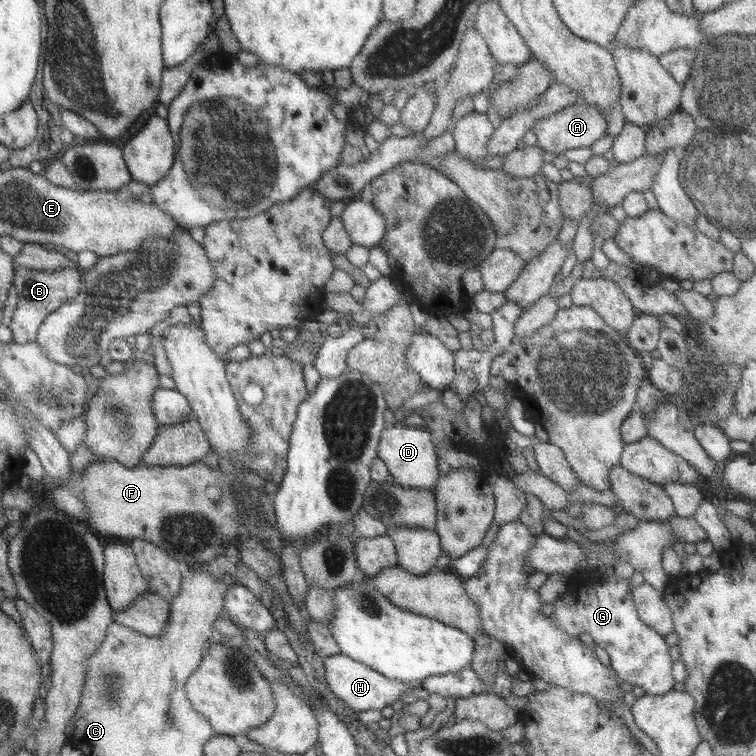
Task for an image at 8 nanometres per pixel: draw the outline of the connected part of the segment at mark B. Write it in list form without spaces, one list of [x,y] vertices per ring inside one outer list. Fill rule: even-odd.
[[[17,265],[17,278],[14,288],[17,288],[19,300],[14,311],[11,324],[12,341],[29,343],[37,341],[39,330],[45,324],[46,317],[62,305],[68,304],[70,299],[79,298],[85,292],[84,273],[80,268],[68,267],[53,271],[30,270],[29,267]]]

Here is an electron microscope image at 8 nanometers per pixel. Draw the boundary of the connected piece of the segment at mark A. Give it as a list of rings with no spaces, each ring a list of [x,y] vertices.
[[[575,103],[555,115],[540,118],[532,130],[537,136],[536,145],[546,153],[557,156],[572,148],[588,148],[594,146],[595,142],[602,142],[602,138],[608,134],[608,118],[597,106],[580,106]]]

